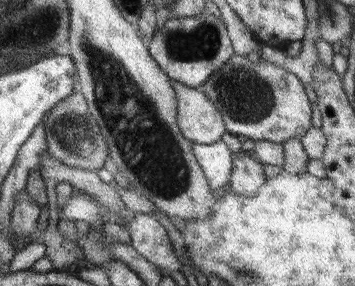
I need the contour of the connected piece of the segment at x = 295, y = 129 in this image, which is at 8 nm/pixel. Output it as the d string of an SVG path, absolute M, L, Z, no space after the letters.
M234 54L199 88L220 111L227 132L281 145L304 136L313 127L312 106L305 89L303 82L291 72L263 59L252 63L239 54Z

